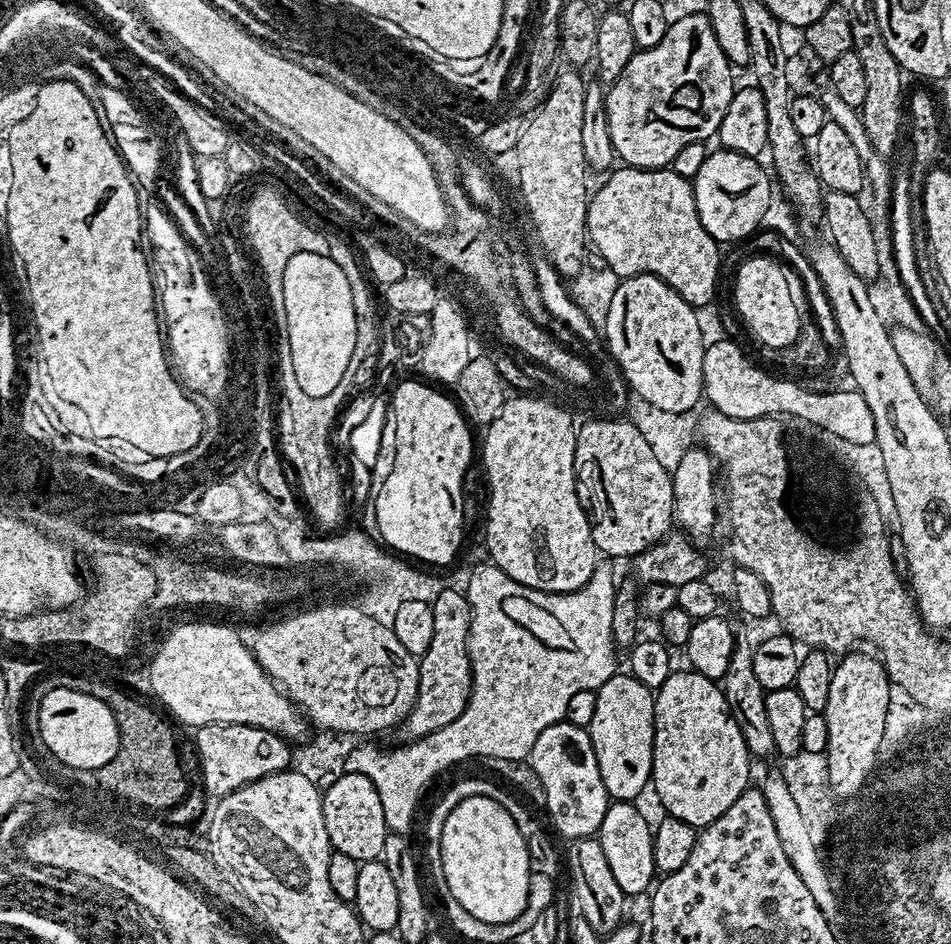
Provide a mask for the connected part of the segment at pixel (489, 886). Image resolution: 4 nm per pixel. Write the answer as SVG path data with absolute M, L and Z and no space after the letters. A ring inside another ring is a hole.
M471 796L454 810L450 810L450 818L442 826L442 842L438 866L444 871L443 884L450 886L450 894L466 906L474 918L491 924L501 924L517 920L528 905L528 891L532 885L532 859L528 857L528 841L522 838L514 818L504 809L500 800L491 800L485 796Z

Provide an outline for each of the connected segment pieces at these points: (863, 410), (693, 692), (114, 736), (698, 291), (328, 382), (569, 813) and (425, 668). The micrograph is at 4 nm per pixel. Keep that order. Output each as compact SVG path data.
M728 338L705 347L703 395L709 400L707 403L711 407L730 418L753 420L782 411L806 418L850 443L870 443L876 439L874 414L870 414L870 406L866 406L859 392L811 392L792 380L775 380L770 373L755 368L744 357L743 350L738 345L731 344L731 339Z
M672 672L666 682L655 689L654 699L656 733L652 739L651 787L656 787L656 796L667 815L682 818L682 822L693 824L698 830L702 829L714 822L714 818L726 814L726 810L730 810L730 806L734 806L744 789L749 787L750 753L742 738L742 730L738 730L738 722L734 722L723 687L697 672Z
M76 688L47 689L36 708L36 717L40 723L42 742L50 746L50 754L54 754L54 758L71 768L95 773L96 768L107 769L120 745L116 715L101 700Z
M617 167L607 173L608 181L591 193L588 202L587 239L596 247L603 263L621 278L650 274L666 282L678 295L698 308L713 302L716 297L716 279L720 276L721 245L702 226L698 218L696 190L687 176L679 176L671 167L629 168Z
M296 253L282 276L285 299L284 328L290 342L290 358L294 358L294 378L308 396L322 398L342 382L346 366L354 354L356 319L350 282L342 274L342 266L330 257L314 253Z
M565 720L547 727L535 740L528 760L542 782L544 806L555 830L566 840L593 837L605 818L610 797L587 729Z
M444 586L431 606L434 614L434 635L430 638L426 654L418 660L418 698L398 728L398 732L408 742L434 734L442 730L442 726L450 726L450 722L454 722L462 714L462 710L466 710L472 693L472 667L468 653L472 611L468 597L461 589L459 592L456 588Z

